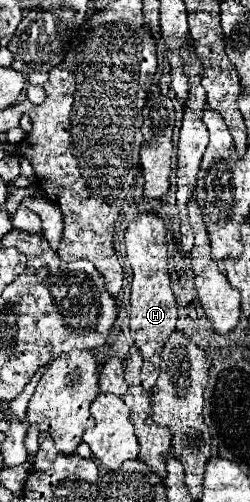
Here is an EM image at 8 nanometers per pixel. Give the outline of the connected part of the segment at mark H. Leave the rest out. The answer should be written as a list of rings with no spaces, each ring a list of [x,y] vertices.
[[[140,213],[124,233],[126,255],[134,271],[132,295],[130,295],[130,331],[134,343],[144,357],[144,367],[152,369],[160,361],[162,345],[166,337],[176,329],[176,297],[170,287],[170,269],[168,269],[168,249],[166,249],[166,227],[156,213]]]

